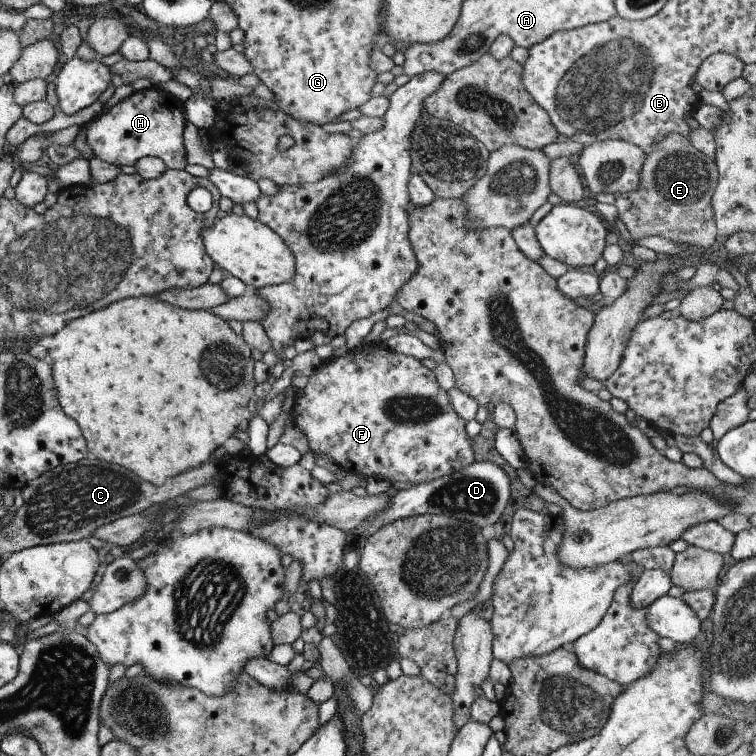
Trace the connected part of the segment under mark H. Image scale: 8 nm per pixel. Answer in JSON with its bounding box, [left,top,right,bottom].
[85,86,185,171]

